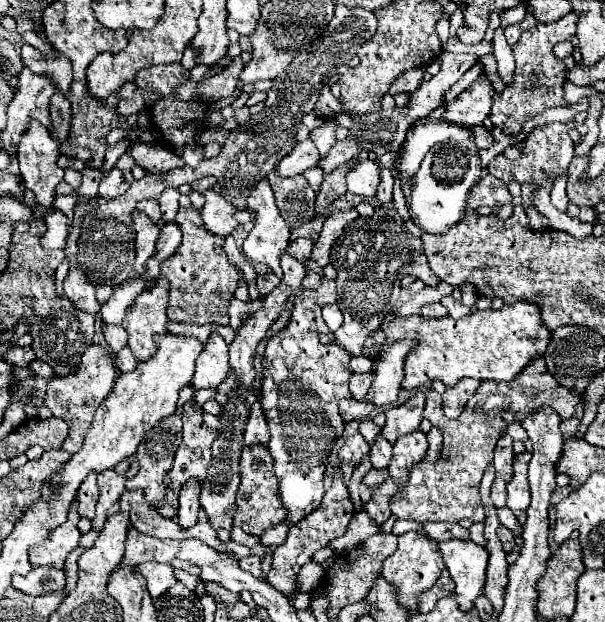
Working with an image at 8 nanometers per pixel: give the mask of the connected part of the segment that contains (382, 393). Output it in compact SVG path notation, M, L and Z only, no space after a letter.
M401 341L401 343L387 343L383 347L385 355L377 359L377 373L373 377L373 385L367 393L367 401L383 407L391 405L397 401L399 389L401 389L401 379L403 379L403 361L405 355L415 347L417 343L413 341Z

